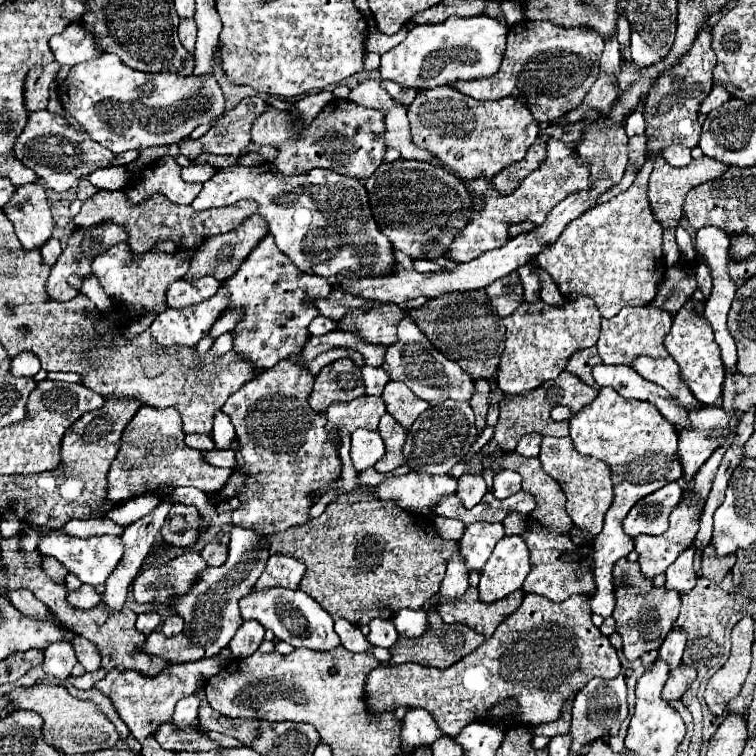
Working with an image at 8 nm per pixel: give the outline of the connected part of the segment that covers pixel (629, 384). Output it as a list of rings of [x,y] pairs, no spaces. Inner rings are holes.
[[[595,365],[593,367],[593,379],[599,387],[609,385],[619,395],[623,395],[627,399],[639,399],[639,401],[653,403],[669,423],[673,423],[677,427],[687,427],[687,409],[673,403],[671,395],[663,387],[643,379],[633,367]]]

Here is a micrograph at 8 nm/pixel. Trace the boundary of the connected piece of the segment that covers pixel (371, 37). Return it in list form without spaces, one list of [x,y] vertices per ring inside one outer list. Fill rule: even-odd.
[[[407,23],[399,33],[395,33],[392,36],[385,35],[380,31],[369,33],[365,42],[366,52],[379,53],[379,55],[387,53],[389,49],[393,49],[395,45],[399,45],[399,41],[403,41],[407,37],[407,33],[409,33],[411,27],[413,27],[413,23]]]

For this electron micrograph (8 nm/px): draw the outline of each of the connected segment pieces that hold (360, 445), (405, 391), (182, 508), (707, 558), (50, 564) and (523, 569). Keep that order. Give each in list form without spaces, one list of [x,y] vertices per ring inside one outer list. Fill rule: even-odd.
[[[353,431],[351,433],[351,461],[355,465],[355,471],[361,473],[365,471],[367,467],[373,467],[373,463],[383,455],[383,443],[381,439],[375,437],[365,437],[365,439],[359,439],[359,435],[377,435],[375,431]],[[371,441],[371,443],[367,443]],[[371,453],[375,453],[375,457],[371,457]]]
[[[389,381],[385,385],[383,401],[387,405],[387,411],[403,427],[411,427],[411,423],[419,417],[419,413],[423,413],[429,407],[429,403],[419,399],[409,387],[405,387],[405,383],[397,383],[397,381]]]
[[[173,505],[169,511],[169,517],[173,515],[185,515],[185,519],[201,519],[193,505]]]
[[[707,545],[703,549],[703,559],[701,559],[701,573],[703,577],[707,577],[709,581],[713,583],[719,583],[733,567],[735,563],[735,555],[729,555],[729,557],[715,557],[715,549],[711,545]]]
[[[41,555],[41,567],[45,571],[45,575],[55,581],[55,583],[61,583],[65,577],[67,577],[67,571],[63,571],[63,565],[57,561],[57,559],[51,559],[51,557],[43,557]]]
[[[505,535],[497,541],[491,559],[481,571],[479,599],[493,603],[505,595],[521,589],[523,577],[527,575],[529,551],[519,535]]]

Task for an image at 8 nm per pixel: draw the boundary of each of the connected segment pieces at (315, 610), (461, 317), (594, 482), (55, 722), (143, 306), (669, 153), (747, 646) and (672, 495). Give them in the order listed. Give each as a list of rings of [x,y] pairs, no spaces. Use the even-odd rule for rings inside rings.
[[[281,587],[253,591],[239,601],[241,617],[255,619],[265,629],[271,629],[277,641],[285,641],[293,647],[307,647],[311,651],[331,651],[341,645],[339,635],[333,631],[331,615],[307,593],[299,589],[286,589]]]
[[[483,289],[465,293],[447,293],[431,299],[415,311],[415,321],[429,335],[431,343],[451,361],[457,361],[471,379],[491,379],[497,371],[499,357],[505,343],[505,327],[499,315],[491,311],[489,299]]]
[[[543,437],[539,461],[541,467],[561,485],[567,497],[565,509],[573,523],[593,535],[599,535],[599,531],[603,529],[603,517],[613,501],[613,483],[607,463],[595,457],[579,455],[569,437]]]
[[[33,685],[33,687],[17,687],[9,693],[9,703],[15,711],[33,711],[41,715],[43,719],[43,741],[51,747],[57,747],[57,751],[69,753],[69,755],[85,755],[99,749],[111,749],[117,745],[119,735],[113,723],[101,715],[101,711],[89,703],[75,699],[67,693],[63,685]]]
[[[117,243],[107,251],[97,253],[91,259],[91,269],[93,275],[99,279],[101,287],[105,289],[105,293],[109,295],[109,299],[113,301],[115,311],[121,313],[125,319],[133,321],[147,313],[163,313],[167,309],[167,301],[165,301],[167,287],[173,281],[185,277],[189,269],[189,259],[181,259],[177,253],[167,255],[161,251],[135,255],[131,253],[127,243]]]
[[[671,145],[671,147],[667,147],[667,151],[663,151],[663,155],[665,155],[665,161],[671,167],[685,167],[685,165],[689,165],[693,161],[691,151],[687,147],[683,147],[683,145]]]
[[[745,615],[735,623],[731,631],[731,655],[727,663],[709,679],[705,689],[705,703],[709,709],[721,717],[727,709],[727,703],[741,691],[741,685],[747,677],[751,665],[751,643],[753,643],[753,617]]]
[[[677,481],[667,483],[655,493],[643,497],[633,505],[629,515],[623,521],[623,529],[629,537],[635,535],[661,535],[667,531],[667,519],[671,511],[681,503],[683,489]]]

